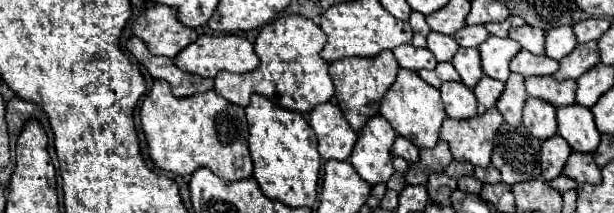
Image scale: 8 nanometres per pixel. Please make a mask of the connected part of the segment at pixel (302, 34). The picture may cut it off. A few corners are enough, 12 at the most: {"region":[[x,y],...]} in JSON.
{"region":[[279,16],[255,40],[259,66],[219,72],[215,92],[285,110],[331,100],[325,32]]}

